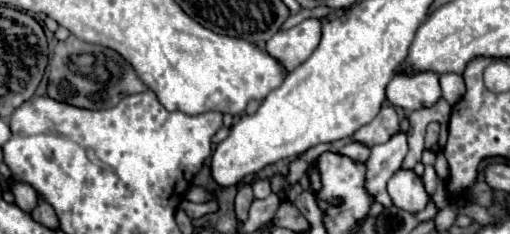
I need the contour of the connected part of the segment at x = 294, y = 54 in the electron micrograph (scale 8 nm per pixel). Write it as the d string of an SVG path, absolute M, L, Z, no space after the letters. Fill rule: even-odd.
M306 18L298 26L290 30L276 32L266 42L266 52L284 64L288 72L292 72L298 64L302 64L320 44L322 24L318 18Z

